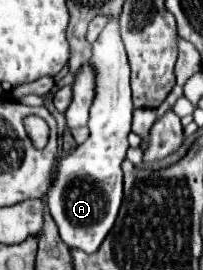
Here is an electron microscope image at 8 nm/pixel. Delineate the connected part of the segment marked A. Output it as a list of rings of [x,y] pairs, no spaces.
[[[109,16],[107,26],[99,34],[99,38],[93,42],[93,56],[89,62],[93,64],[93,70],[95,70],[95,90],[97,90],[97,96],[93,98],[93,106],[91,106],[91,118],[88,122],[91,136],[85,140],[85,144],[78,145],[73,154],[61,158],[57,172],[53,176],[53,182],[49,186],[49,192],[47,192],[47,206],[49,206],[53,220],[59,226],[59,234],[65,240],[65,244],[69,248],[81,248],[83,252],[93,254],[97,252],[103,238],[113,228],[121,200],[123,200],[121,162],[125,160],[125,152],[129,148],[127,134],[131,132],[131,116],[133,116],[133,102],[131,102],[131,88],[129,88],[129,62],[127,62],[127,54],[125,54],[121,36],[119,36],[117,18]]]

